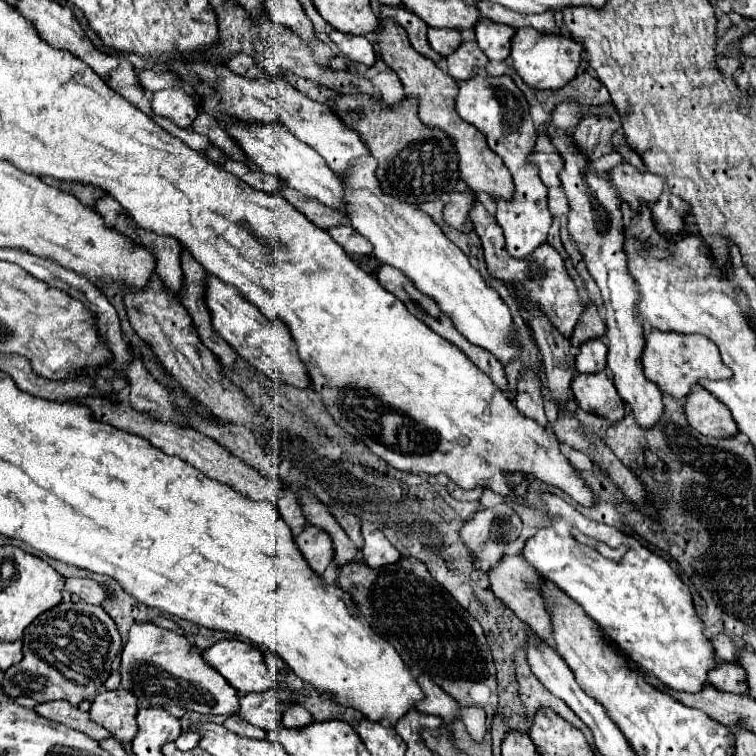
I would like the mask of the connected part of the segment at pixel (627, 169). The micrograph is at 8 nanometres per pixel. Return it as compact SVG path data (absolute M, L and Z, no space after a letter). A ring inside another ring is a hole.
M621 163L613 167L607 177L615 185L619 197L627 201L635 211L643 203L647 205L657 203L657 197L663 193L663 187L665 187L665 179L661 175L649 173L649 179L647 179L647 173L639 171L629 163Z

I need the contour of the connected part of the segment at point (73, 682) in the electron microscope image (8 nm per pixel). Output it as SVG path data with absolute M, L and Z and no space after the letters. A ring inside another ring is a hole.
M59 603L41 613L25 629L23 659L5 671L3 691L9 697L31 697L39 703L65 699L79 705L83 699L93 699L111 673L111 665L121 651L121 637L113 619L99 605L89 603Z

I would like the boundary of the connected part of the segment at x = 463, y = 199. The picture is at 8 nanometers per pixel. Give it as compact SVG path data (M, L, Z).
M455 191L451 193L449 203L443 209L443 217L449 225L457 227L457 230L468 233L473 229L469 218L469 205L473 205L475 195L471 191Z

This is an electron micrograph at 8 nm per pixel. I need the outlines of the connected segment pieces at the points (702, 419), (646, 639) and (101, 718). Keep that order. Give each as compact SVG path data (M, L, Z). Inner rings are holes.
M697 385L697 389L687 395L685 413L689 425L705 437L729 439L739 433L737 423L729 417L729 409L725 409L725 405L717 401L707 389L701 389L701 385Z
M545 493L543 501L553 517L549 517L551 523L547 527L541 527L527 541L523 549L525 561L577 601L641 669L655 675L665 687L687 693L701 691L709 683L707 673L717 665L717 655L711 641L705 637L705 625L695 611L689 587L679 579L671 565L645 549L635 537L585 519L561 497ZM573 527L611 547L625 545L627 553L623 561L615 563L605 559L593 547L577 543L569 533Z
M103 691L91 703L91 719L111 731L117 741L133 741L137 733L137 699L125 691Z

